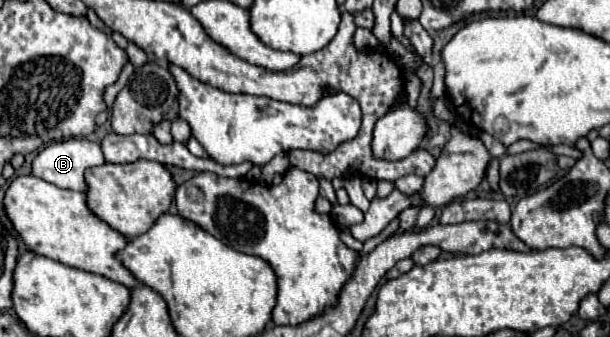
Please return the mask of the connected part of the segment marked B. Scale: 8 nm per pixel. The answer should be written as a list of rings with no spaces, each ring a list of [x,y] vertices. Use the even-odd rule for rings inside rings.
[[[68,139],[52,143],[40,151],[32,163],[32,175],[62,189],[86,191],[86,169],[104,163],[106,161],[98,143],[90,139]]]

